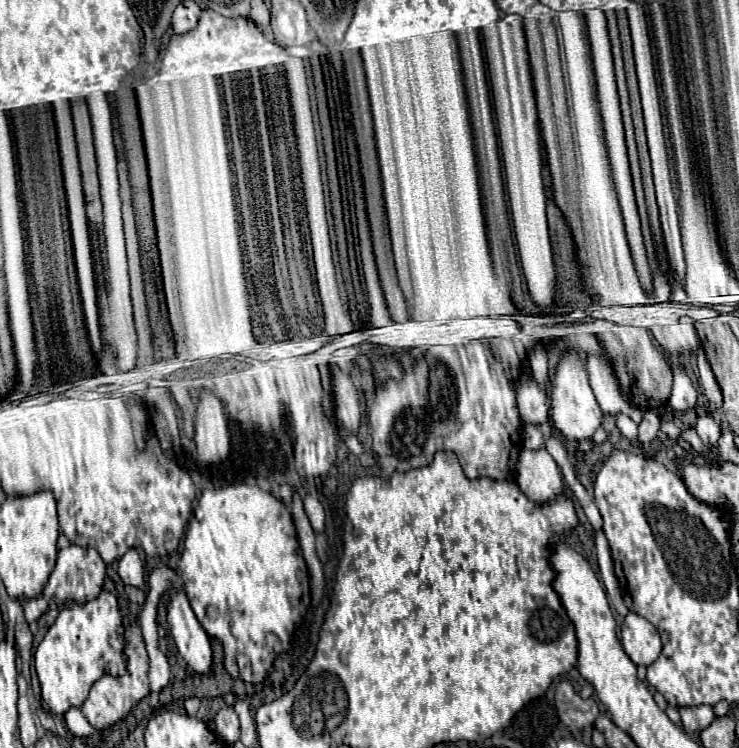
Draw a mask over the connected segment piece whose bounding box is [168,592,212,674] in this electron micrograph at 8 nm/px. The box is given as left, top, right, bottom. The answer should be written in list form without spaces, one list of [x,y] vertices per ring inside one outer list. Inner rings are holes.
[[[178,592],[172,598],[168,606],[168,624],[178,646],[178,652],[186,660],[186,664],[198,674],[210,674],[212,666],[210,638],[196,620],[184,592]]]

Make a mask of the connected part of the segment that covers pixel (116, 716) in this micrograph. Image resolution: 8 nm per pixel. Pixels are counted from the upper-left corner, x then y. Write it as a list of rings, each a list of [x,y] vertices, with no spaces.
[[[138,624],[126,626],[126,654],[128,654],[128,672],[120,678],[112,678],[108,674],[102,676],[90,688],[90,694],[82,704],[82,714],[92,724],[92,728],[106,728],[106,726],[112,726],[118,720],[124,720],[130,714],[130,710],[144,696],[150,694],[150,688],[148,688],[148,652],[146,652],[142,632],[140,632]]]

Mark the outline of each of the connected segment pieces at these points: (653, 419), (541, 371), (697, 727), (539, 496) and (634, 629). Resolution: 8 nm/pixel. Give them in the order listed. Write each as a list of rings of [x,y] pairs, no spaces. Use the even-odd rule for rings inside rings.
[[[648,410],[638,424],[638,440],[642,444],[650,444],[660,434],[660,414],[654,410]]]
[[[536,344],[530,352],[530,368],[532,368],[532,376],[538,382],[538,386],[544,390],[548,384],[548,356],[546,356],[546,348],[542,344]]]
[[[696,706],[696,708],[680,708],[680,716],[684,724],[690,724],[692,732],[704,730],[716,716],[712,712],[712,706]]]
[[[546,448],[520,452],[516,480],[522,492],[534,502],[546,502],[562,492],[562,474]]]
[[[630,612],[620,630],[622,648],[634,664],[650,666],[660,656],[660,634],[646,618]]]

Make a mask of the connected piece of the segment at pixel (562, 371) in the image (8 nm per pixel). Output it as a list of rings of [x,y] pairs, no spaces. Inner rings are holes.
[[[576,352],[562,356],[556,366],[556,374],[552,380],[552,394],[550,394],[550,420],[554,430],[568,440],[582,440],[594,434],[594,430],[602,424],[602,418],[604,416],[588,384],[584,360]]]

